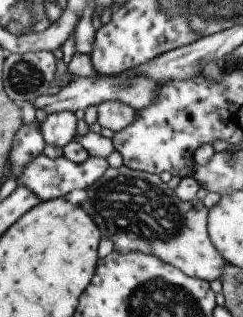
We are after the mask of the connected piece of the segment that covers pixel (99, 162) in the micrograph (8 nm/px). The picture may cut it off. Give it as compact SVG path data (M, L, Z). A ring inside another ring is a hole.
M37 155L32 161L29 161L21 171L16 180L18 186L26 186L34 195L37 195L41 201L61 198L70 193L73 189L85 189L108 169L106 159L96 156L88 156L80 163L74 163L63 155L54 159L47 158L44 155Z

